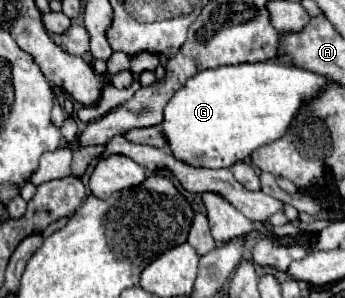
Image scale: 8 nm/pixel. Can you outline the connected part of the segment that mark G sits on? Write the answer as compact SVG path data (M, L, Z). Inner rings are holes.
M275 60L205 70L189 78L169 100L161 132L177 160L197 168L229 168L259 146L281 138L303 102L315 98L327 84L325 76Z

